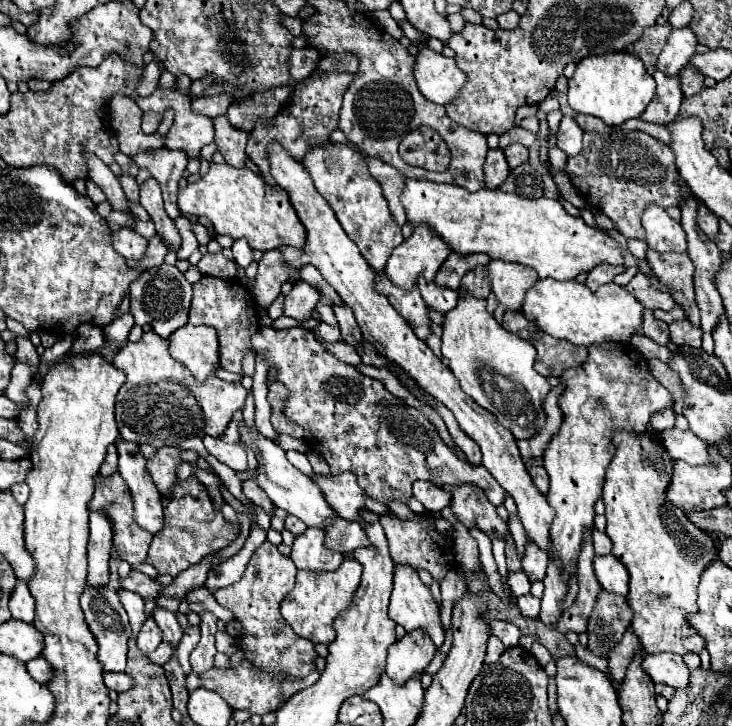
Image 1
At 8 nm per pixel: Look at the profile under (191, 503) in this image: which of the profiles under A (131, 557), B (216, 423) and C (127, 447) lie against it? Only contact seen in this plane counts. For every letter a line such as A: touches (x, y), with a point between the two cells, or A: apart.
A: touches (148, 547)
B: apart
C: touches (162, 515)

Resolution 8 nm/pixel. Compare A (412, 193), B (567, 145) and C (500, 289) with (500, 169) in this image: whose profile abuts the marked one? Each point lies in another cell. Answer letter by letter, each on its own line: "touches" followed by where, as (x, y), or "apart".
A: touches (491, 189)
B: apart
C: apart

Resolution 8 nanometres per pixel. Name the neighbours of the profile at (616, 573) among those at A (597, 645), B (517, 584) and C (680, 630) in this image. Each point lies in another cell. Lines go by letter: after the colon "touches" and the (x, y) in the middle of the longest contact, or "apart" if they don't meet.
A: touches (613, 592)
B: apart
C: touches (625, 569)

